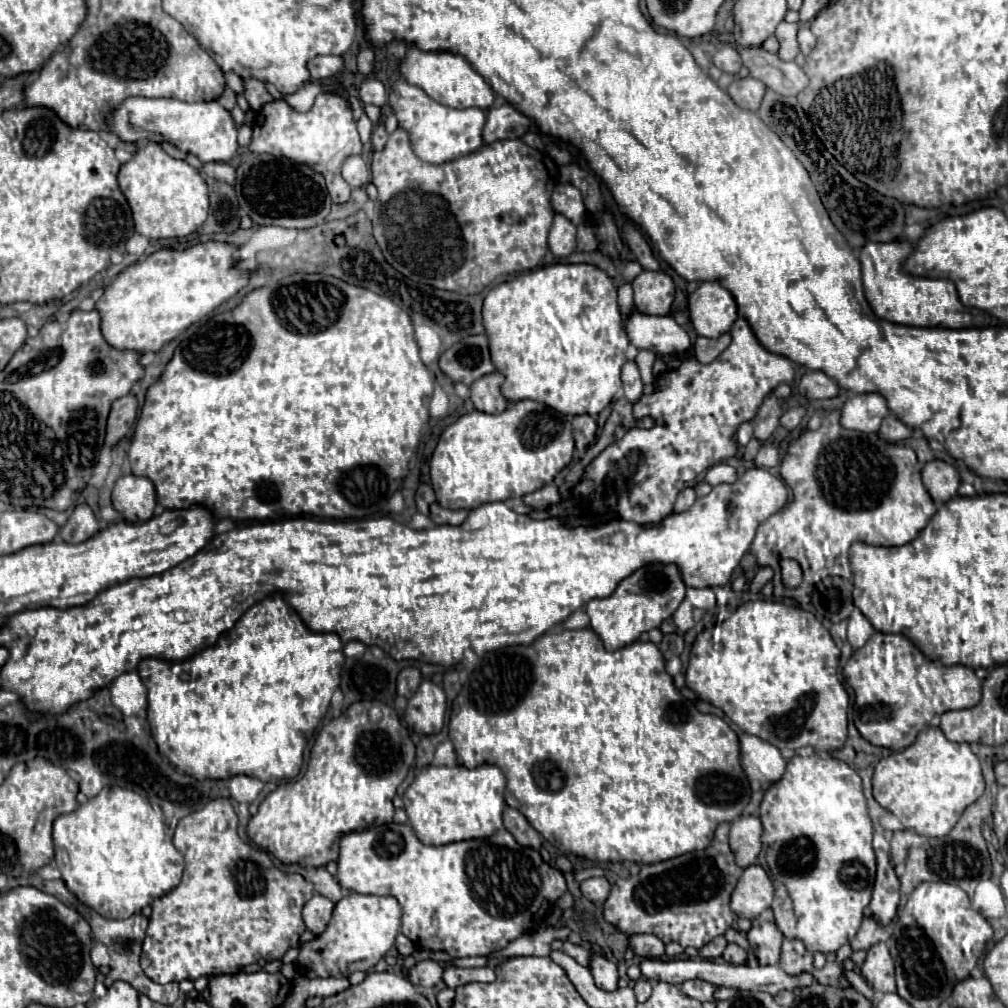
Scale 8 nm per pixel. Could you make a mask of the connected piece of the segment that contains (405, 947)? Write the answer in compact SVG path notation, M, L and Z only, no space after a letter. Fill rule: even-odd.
M399 934L395 941L395 946L402 956L412 955L415 945L403 934Z

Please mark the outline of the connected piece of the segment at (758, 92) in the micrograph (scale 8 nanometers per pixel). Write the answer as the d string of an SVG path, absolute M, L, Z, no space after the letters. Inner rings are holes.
M737 78L729 88L729 96L733 98L733 102L737 106L741 106L743 110L751 110L757 112L761 106L761 100L765 96L765 84L761 84L761 80L755 78Z

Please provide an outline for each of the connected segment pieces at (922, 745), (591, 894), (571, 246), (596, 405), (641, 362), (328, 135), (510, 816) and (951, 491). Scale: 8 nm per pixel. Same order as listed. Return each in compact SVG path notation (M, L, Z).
M935 726L923 728L909 748L881 760L873 774L875 800L895 814L905 828L915 828L921 836L945 836L957 824L963 810L983 792L981 764L969 744L947 740L941 728Z
M587 878L581 882L581 892L585 898L589 898L591 902L605 902L607 894L609 894L611 884L607 882L607 878Z
M557 214L549 232L549 250L555 258L567 258L577 248L577 228L565 216Z
M553 264L495 286L483 302L483 326L489 338L491 360L497 372L505 376L501 394L507 400L535 400L561 414L597 416L623 386L621 366L627 360L629 338L623 330L617 290L605 272L591 264Z
M641 350L641 352L635 356L635 362L637 362L637 366L639 366L643 384L651 384L651 382L653 382L653 360L655 360L655 354L649 352L649 350Z
M323 92L315 98L309 112L299 114L287 102L273 100L265 104L253 118L253 140L249 144L251 152L271 154L277 158L287 158L297 164L305 164L319 172L329 188L333 204L345 204L351 198L351 186L341 176L341 164L353 154L361 154L361 140L351 116L349 102L335 92Z
M505 808L505 812L503 812L503 824L505 824L505 828L513 834L513 838L521 846L527 846L527 848L533 848L533 850L541 848L541 836L539 836L539 832L515 808Z
M933 460L923 466L921 474L923 474L923 484L925 484L927 492L931 494L933 502L937 506L943 506L945 502L949 502L957 496L957 488L961 484L961 478L951 464L941 462L941 460Z

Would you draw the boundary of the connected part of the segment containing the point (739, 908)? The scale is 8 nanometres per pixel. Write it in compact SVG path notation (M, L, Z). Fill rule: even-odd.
M755 864L743 870L733 894L731 910L743 918L755 918L773 902L773 884L767 872Z

